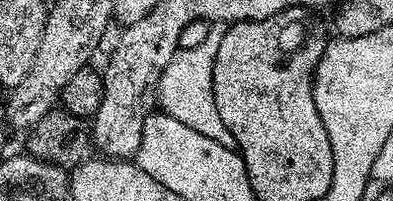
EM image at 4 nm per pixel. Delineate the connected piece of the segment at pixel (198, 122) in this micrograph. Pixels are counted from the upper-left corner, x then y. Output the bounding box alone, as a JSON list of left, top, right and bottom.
[158,20,237,150]

